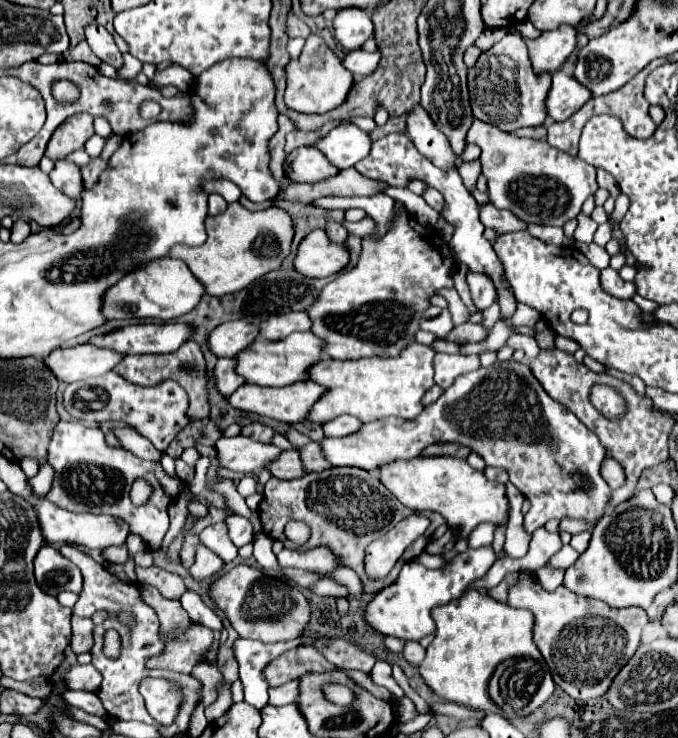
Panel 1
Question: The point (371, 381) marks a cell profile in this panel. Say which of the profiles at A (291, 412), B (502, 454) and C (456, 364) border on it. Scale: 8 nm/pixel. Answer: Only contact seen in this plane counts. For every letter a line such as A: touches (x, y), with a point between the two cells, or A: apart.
A: touches (318, 398)
B: touches (395, 416)
C: touches (433, 368)

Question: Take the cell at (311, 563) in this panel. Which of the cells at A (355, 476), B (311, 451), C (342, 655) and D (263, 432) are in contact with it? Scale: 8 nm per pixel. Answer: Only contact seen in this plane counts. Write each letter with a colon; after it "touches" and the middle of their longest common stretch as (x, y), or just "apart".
A: touches (314, 548)
B: apart
C: apart
D: apart

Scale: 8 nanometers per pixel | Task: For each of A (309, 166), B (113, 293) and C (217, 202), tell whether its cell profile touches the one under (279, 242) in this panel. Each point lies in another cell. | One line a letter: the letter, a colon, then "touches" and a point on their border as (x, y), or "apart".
A: apart
B: touches (190, 271)
C: touches (220, 212)

